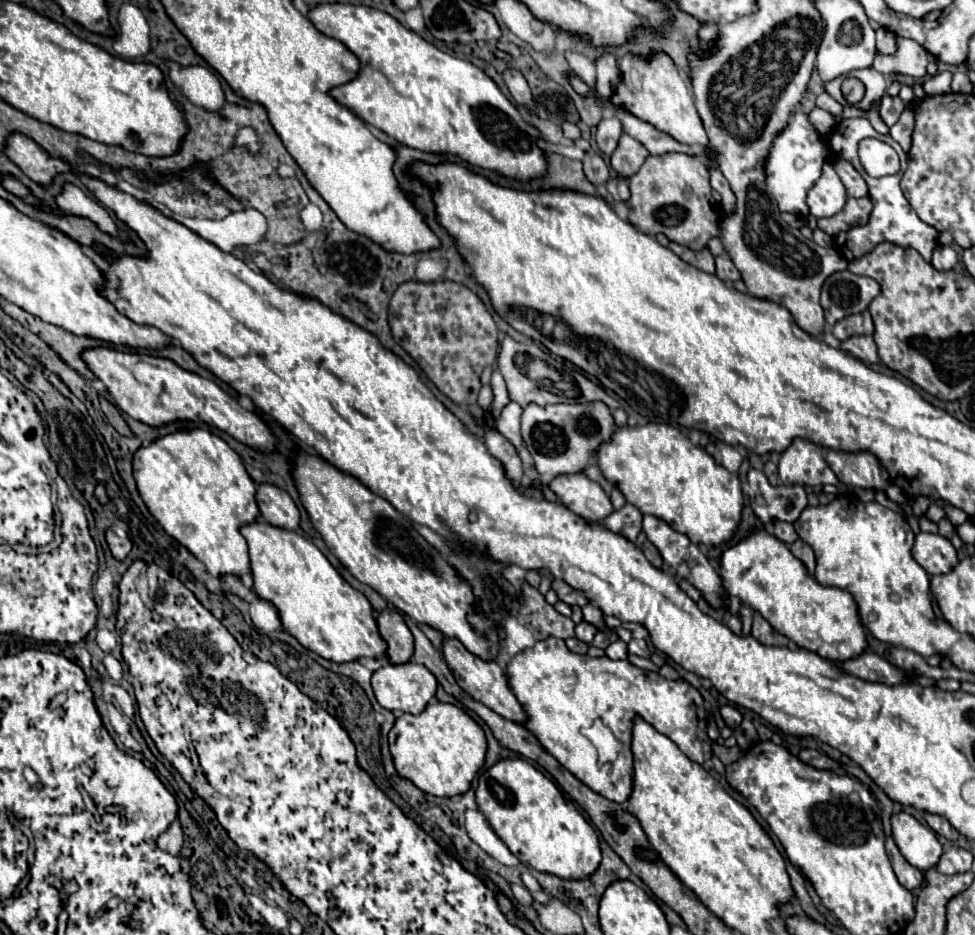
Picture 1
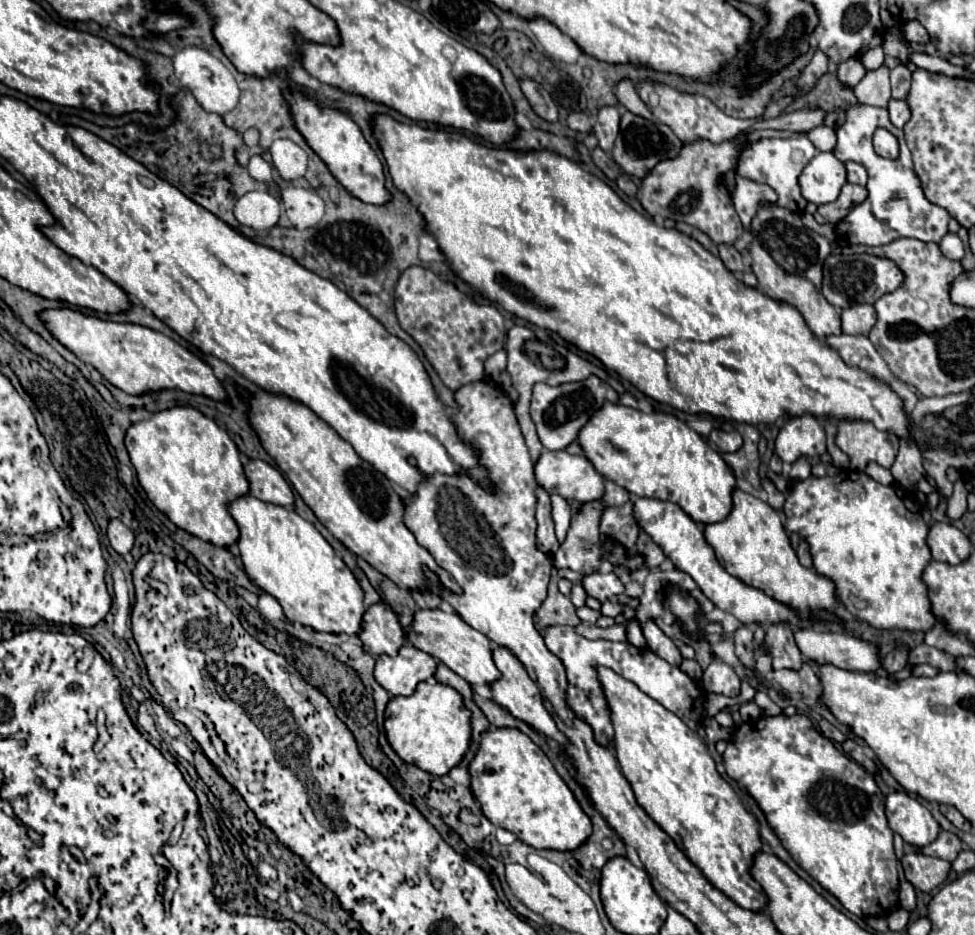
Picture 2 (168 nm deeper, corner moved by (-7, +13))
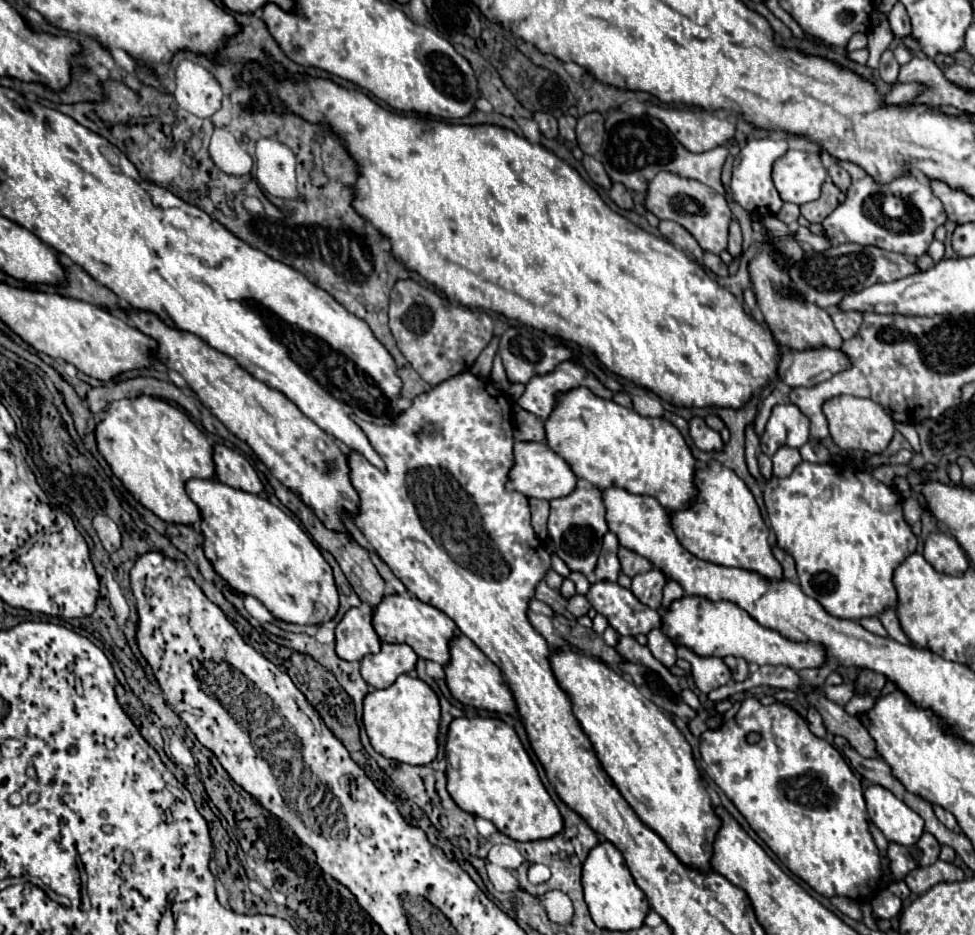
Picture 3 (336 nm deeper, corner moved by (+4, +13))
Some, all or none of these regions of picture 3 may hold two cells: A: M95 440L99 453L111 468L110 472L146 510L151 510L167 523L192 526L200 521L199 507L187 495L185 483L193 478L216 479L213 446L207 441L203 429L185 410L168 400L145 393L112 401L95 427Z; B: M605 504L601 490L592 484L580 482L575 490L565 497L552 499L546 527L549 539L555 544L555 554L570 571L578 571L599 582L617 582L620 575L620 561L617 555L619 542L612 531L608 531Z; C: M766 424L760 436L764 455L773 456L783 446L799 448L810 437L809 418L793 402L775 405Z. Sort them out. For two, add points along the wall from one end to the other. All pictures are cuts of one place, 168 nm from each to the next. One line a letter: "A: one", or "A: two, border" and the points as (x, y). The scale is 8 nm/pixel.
A: one
B: two, border (608, 531), (602, 537), (601, 550), (594, 566), (593, 576)
C: one

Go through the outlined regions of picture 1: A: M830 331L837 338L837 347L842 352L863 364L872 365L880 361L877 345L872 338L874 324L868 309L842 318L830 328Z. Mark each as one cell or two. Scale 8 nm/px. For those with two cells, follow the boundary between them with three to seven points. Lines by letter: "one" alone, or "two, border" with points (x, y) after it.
A: two, border (871, 336), (864, 334), (852, 335), (847, 339), (837, 342)

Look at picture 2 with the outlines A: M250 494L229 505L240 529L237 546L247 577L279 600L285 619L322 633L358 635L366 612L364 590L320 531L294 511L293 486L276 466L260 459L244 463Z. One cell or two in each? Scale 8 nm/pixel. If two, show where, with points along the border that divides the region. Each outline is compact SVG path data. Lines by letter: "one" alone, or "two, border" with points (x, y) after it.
A: two, border (249, 494), (266, 502), (293, 509)

